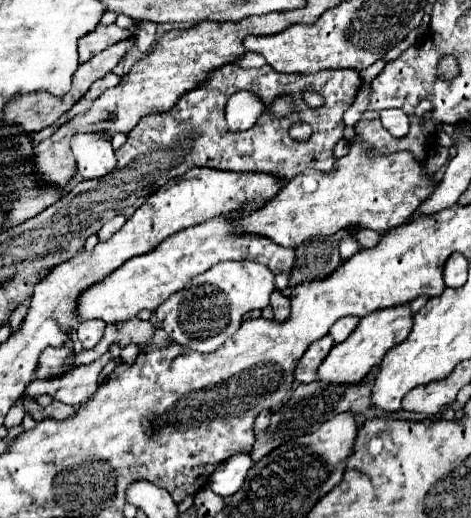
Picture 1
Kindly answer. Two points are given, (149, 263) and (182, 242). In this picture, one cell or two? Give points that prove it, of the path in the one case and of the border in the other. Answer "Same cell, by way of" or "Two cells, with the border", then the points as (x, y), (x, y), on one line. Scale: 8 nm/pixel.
Same cell, by way of (168, 256)

